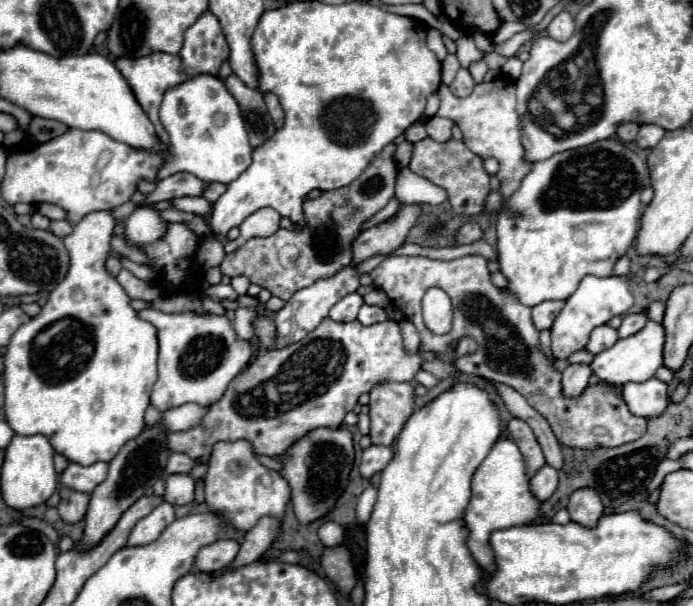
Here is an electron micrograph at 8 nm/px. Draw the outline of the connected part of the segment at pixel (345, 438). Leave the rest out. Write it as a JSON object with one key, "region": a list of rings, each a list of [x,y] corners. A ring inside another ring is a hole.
{"region":[[[316,428],[310,430],[306,436],[296,440],[282,456],[282,478],[290,484],[290,498],[292,508],[300,524],[310,524],[314,520],[324,518],[330,514],[340,496],[348,486],[348,476],[354,464],[354,446],[352,434],[344,428]],[[330,480],[332,480],[332,494],[330,494]]]}

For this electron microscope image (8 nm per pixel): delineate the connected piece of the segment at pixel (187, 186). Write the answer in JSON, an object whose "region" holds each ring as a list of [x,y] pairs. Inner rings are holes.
{"region":[[[182,172],[182,174],[174,174],[166,180],[156,182],[156,188],[146,194],[144,204],[156,204],[160,200],[172,200],[172,198],[182,198],[182,196],[202,196],[206,184],[196,178],[194,174]]]}

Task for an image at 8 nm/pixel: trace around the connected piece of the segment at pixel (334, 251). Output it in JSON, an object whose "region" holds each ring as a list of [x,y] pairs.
{"region":[[[388,144],[372,164],[346,188],[322,192],[314,200],[304,202],[306,226],[298,232],[280,228],[266,238],[250,238],[236,252],[228,254],[220,264],[224,276],[246,276],[252,284],[268,288],[274,296],[290,300],[294,292],[314,284],[316,280],[330,278],[342,268],[352,264],[352,240],[358,236],[360,226],[382,210],[394,196],[398,168],[394,162],[396,144]]]}

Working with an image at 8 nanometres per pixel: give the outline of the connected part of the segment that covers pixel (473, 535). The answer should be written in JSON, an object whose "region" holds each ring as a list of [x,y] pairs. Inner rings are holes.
{"region":[[[498,440],[472,476],[472,498],[470,498],[470,504],[466,506],[464,516],[462,516],[464,526],[468,530],[466,546],[472,554],[472,558],[484,570],[492,570],[494,556],[488,546],[490,532],[528,524],[538,516],[538,510],[540,510],[540,502],[530,494],[528,476],[524,470],[524,460],[522,460],[522,454],[520,454],[516,442]]]}

